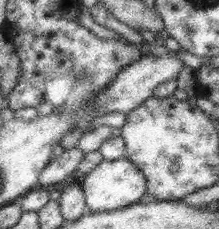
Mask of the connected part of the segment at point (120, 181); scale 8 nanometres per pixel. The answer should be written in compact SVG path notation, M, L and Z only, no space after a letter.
M126 156L113 161L102 159L89 173L86 173L80 179L80 186L85 205L91 212L108 212L123 209L127 205L139 203L139 199L146 194L146 179L143 173Z

